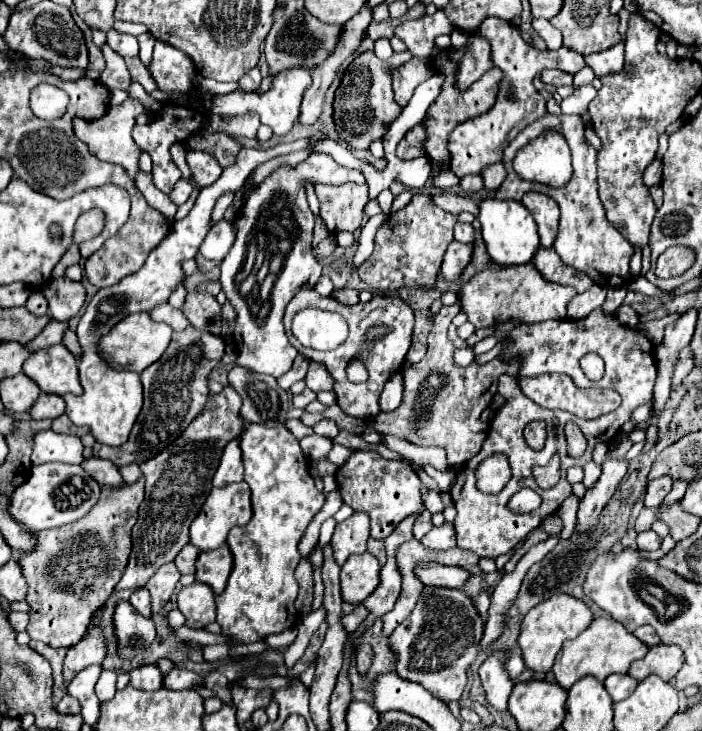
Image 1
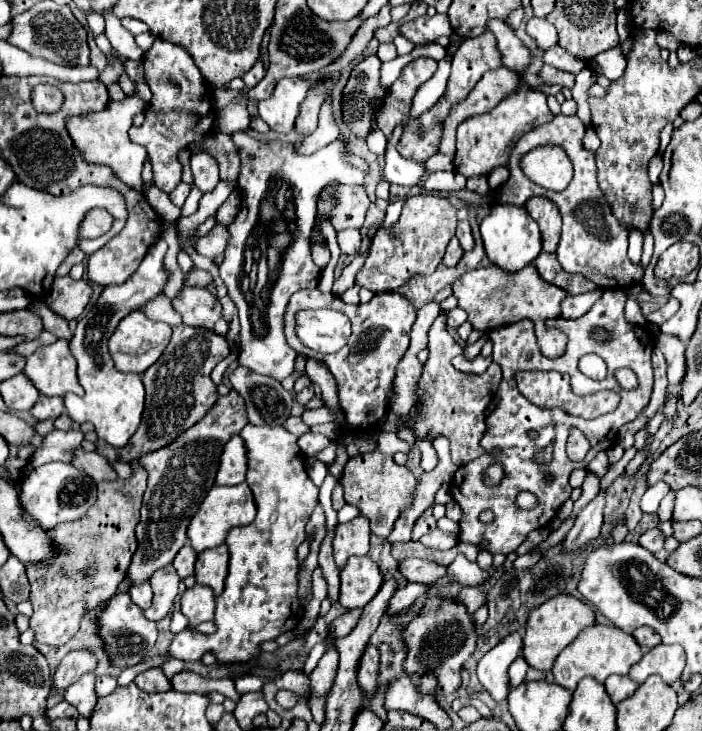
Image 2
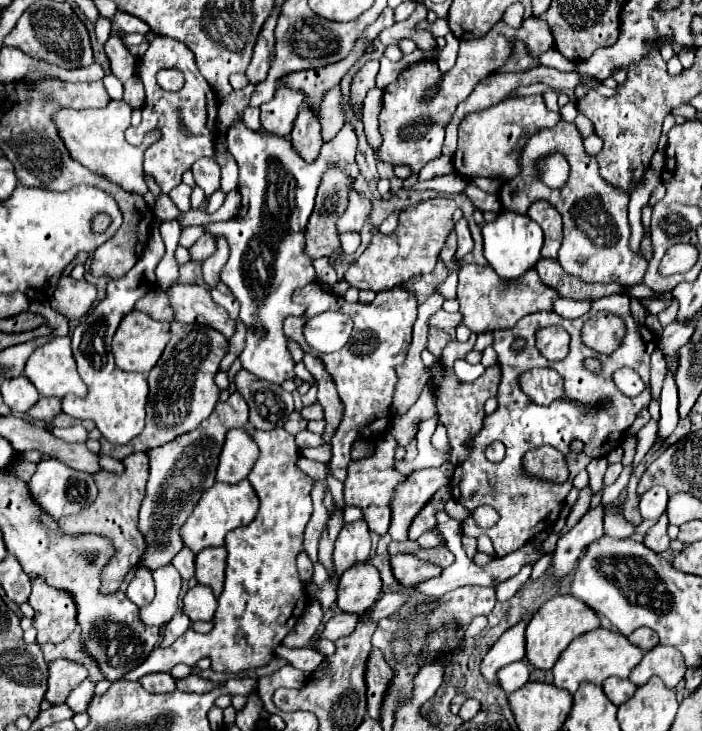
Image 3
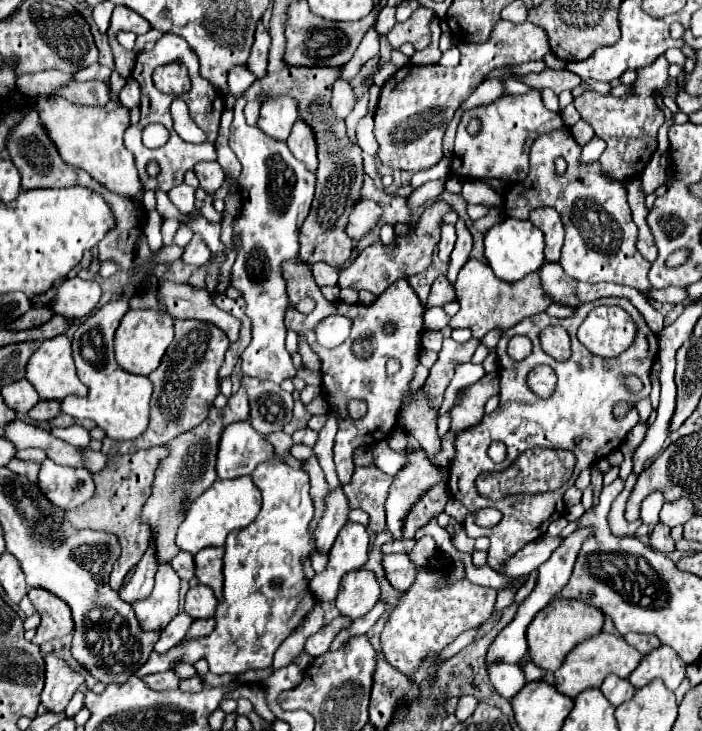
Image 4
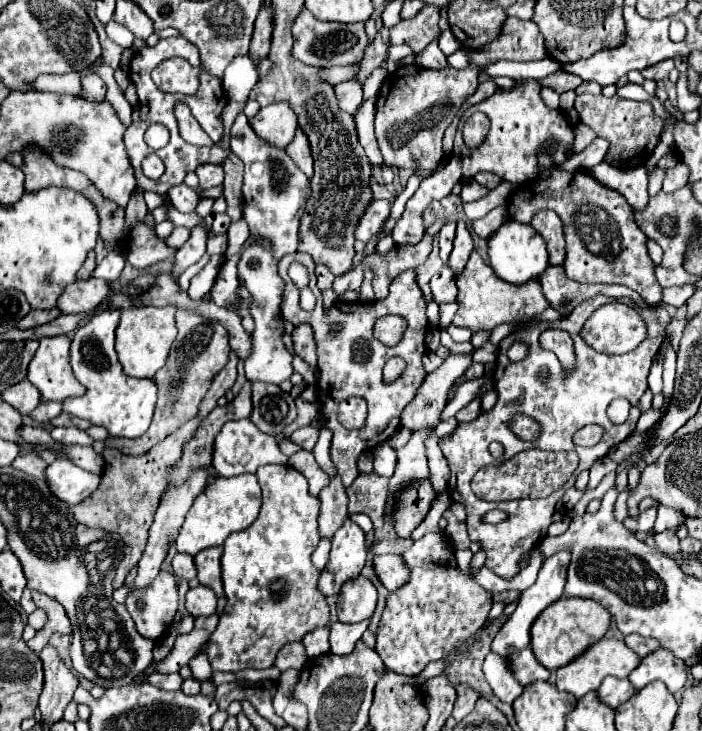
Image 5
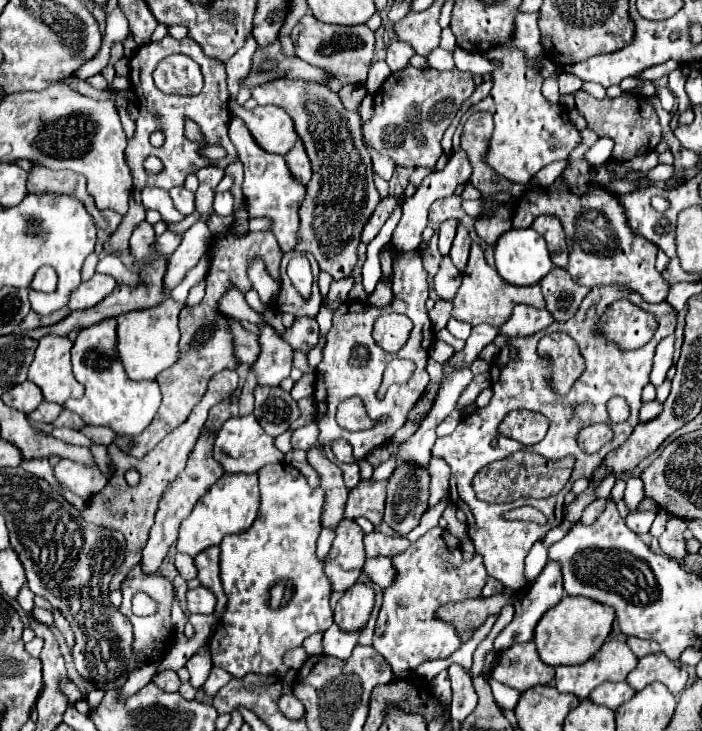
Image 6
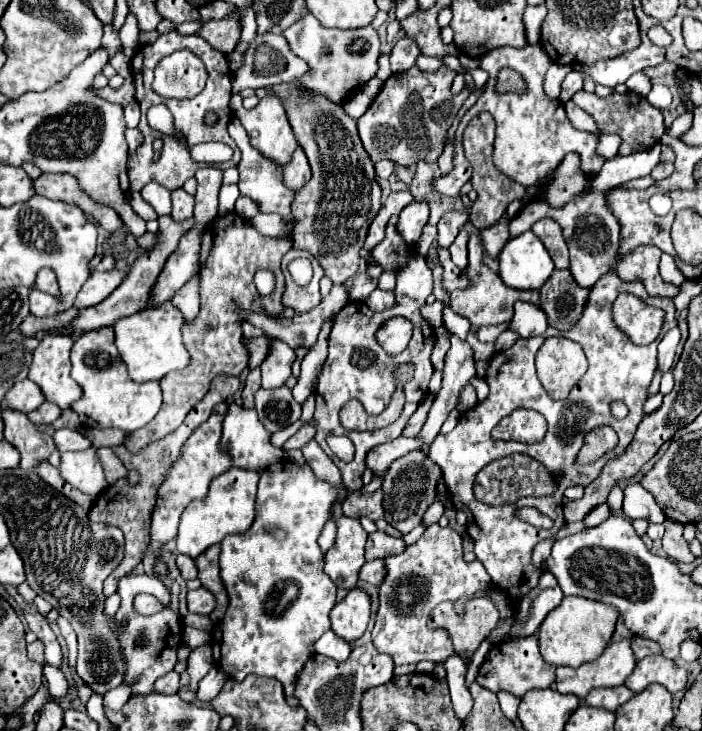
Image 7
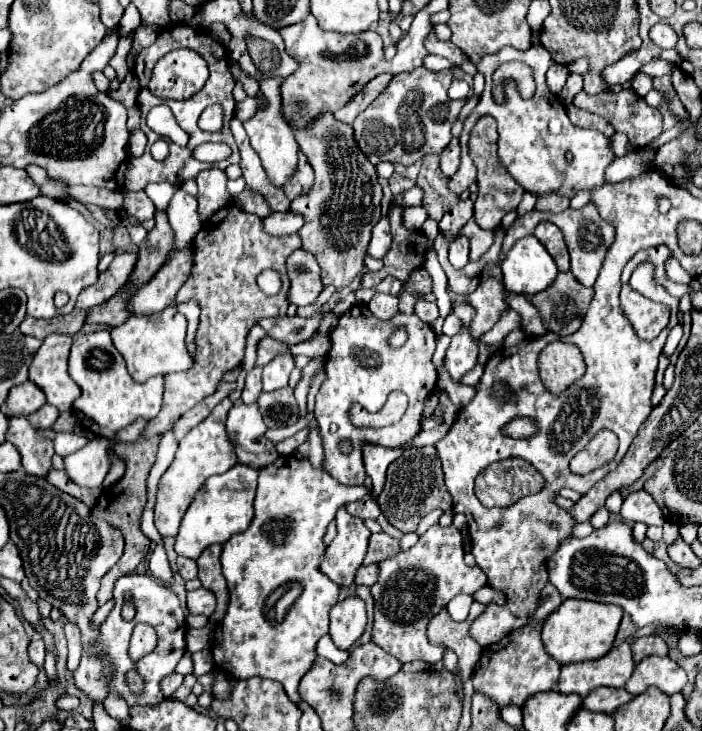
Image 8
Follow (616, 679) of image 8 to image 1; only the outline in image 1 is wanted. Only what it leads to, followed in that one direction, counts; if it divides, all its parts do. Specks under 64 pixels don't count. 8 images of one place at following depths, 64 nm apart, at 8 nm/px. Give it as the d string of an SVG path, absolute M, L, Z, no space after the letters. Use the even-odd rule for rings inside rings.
M610 616L594 618L592 624L574 640L568 640L562 644L562 650L556 656L554 662L554 676L562 688L570 688L576 680L580 680L586 674L592 674L600 682L608 678L608 674L626 674L630 662L642 658L648 652L648 646L642 644L634 634L630 634L618 620L612 620Z

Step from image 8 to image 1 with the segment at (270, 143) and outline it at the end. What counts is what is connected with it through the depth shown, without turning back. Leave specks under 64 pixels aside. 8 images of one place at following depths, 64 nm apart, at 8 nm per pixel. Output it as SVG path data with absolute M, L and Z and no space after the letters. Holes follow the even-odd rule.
M296 66L296 68L288 68L288 70L282 70L280 74L274 76L272 80L272 86L268 92L264 94L258 94L258 92L252 92L252 94L244 94L244 92L230 92L230 94L222 94L222 96L214 96L214 108L212 112L214 114L228 114L228 116L234 116L234 114L242 114L242 112L256 112L262 120L262 124L270 126L272 132L276 136L284 136L292 130L294 122L298 120L298 114L300 114L300 104L302 104L302 96L306 92L306 88L310 86L310 70L308 68L302 68L302 66Z

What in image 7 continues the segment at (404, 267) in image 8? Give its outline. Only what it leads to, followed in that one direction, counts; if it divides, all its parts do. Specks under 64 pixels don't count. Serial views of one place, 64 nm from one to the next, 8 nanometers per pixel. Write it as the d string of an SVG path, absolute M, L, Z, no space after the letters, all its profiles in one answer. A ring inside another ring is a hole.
M392 216L388 226L386 226L386 238L380 242L380 246L374 250L374 258L382 264L384 270L398 270L406 264L410 252L414 252L414 246L408 246L400 234L396 232L396 222L398 218ZM356 274L350 286L350 300L352 302L366 302L368 294L378 286L378 282L370 282L366 274Z

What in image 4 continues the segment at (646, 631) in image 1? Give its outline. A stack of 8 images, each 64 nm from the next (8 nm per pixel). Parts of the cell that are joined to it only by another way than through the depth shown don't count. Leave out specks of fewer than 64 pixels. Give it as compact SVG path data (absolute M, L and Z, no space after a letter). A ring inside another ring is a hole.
M632 632L632 634L626 634L624 640L626 640L630 646L634 646L638 652L642 652L642 654L648 654L648 652L652 652L654 648L660 646L660 640L656 640L656 636L652 636L652 634Z

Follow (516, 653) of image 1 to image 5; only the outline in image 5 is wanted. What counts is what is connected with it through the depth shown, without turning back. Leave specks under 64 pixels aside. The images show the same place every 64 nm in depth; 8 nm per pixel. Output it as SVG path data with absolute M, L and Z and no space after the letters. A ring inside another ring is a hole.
M488 654L482 670L484 670L484 676L486 676L488 684L492 686L494 694L502 702L512 704L520 696L522 684L516 684L516 680L512 680L512 672L508 672L508 662L502 656Z

